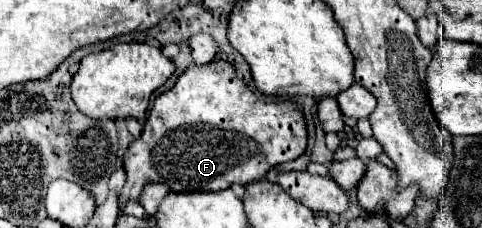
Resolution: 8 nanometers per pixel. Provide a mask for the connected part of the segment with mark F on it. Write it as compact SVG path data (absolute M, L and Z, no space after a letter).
M223 60L209 62L205 66L187 68L175 86L163 92L145 122L141 138L133 140L123 156L127 170L127 182L119 192L121 200L137 200L147 182L163 182L173 192L217 192L231 184L251 184L287 160L299 158L307 148L307 128L303 114L293 102L265 102L259 100L249 86L237 76L233 66Z

